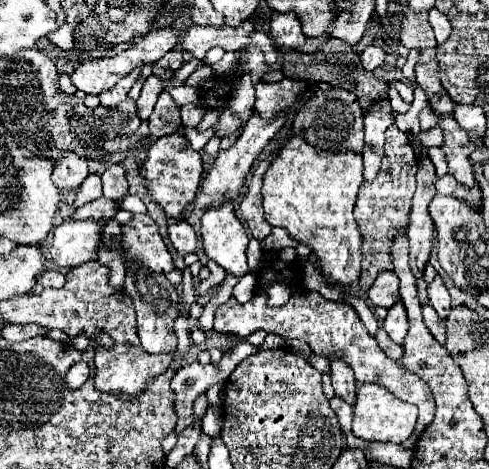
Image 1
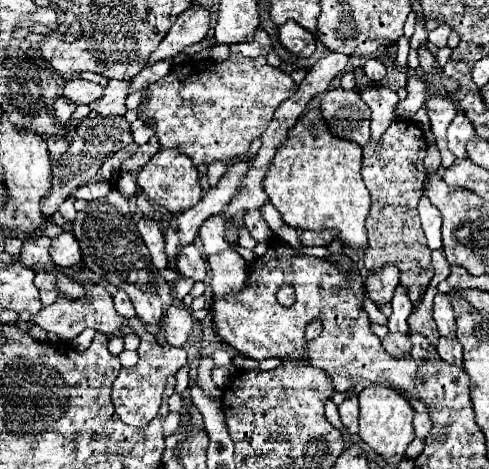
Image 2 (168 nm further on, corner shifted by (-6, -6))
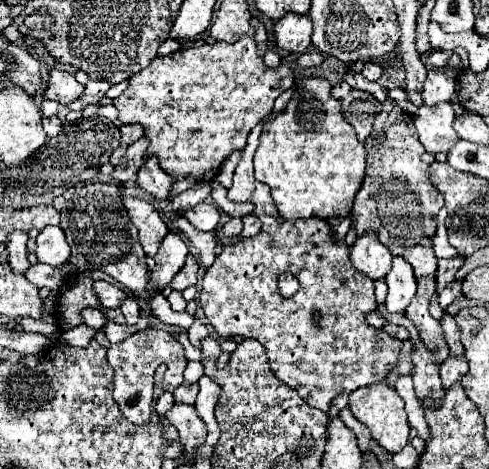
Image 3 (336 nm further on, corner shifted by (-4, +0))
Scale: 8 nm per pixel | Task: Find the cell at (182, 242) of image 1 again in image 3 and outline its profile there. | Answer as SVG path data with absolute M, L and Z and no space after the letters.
M188 254L184 268L174 276L174 280L170 282L170 288L172 288L172 290L182 292L182 290L186 290L188 286L196 286L196 280L198 280L198 278L196 278L196 274L198 274L196 258L194 258L192 254Z

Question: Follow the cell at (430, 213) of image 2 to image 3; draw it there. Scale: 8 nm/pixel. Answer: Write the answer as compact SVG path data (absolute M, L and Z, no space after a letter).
M442 207L438 212L438 216L436 216L436 236L434 236L436 258L454 258L454 256L458 256L454 246L450 246L450 242L448 242L447 217L448 211L445 207Z

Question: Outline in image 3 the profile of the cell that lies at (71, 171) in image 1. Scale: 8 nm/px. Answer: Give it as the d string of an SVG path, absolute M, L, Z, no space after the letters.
M50 116L50 118L44 118L42 120L42 126L46 130L48 136L58 136L62 132L62 120L58 116Z

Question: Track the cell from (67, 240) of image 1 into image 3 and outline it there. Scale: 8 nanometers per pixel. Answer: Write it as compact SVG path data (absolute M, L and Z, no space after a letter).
M60 226L42 228L36 238L36 244L38 244L38 248L36 248L38 262L50 264L50 266L60 266L60 264L68 262L68 258L70 258L70 246L68 246Z

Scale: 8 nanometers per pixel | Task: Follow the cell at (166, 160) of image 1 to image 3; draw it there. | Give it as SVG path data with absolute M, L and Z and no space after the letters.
M148 158L140 172L138 172L138 184L142 190L146 190L148 194L156 196L156 198L168 198L170 188L172 188L174 178L170 178L170 174L166 174L160 164L158 158Z

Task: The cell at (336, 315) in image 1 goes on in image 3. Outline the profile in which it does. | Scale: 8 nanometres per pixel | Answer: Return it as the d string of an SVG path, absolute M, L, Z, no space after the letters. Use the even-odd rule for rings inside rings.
M256 182L256 190L250 202L254 204L252 214L262 222L262 230L254 238L224 246L222 254L216 256L214 264L204 274L200 306L222 338L232 338L238 334L258 340L266 348L272 372L290 388L294 388L310 408L328 412L332 400L338 394L350 394L360 386L382 382L398 360L400 340L394 340L382 330L374 330L366 324L366 314L378 308L374 298L374 282L354 270L348 244L334 238L328 220L284 220L274 206L270 188L260 182ZM282 272L292 272L300 282L300 290L290 298L282 298L278 294L278 276Z

